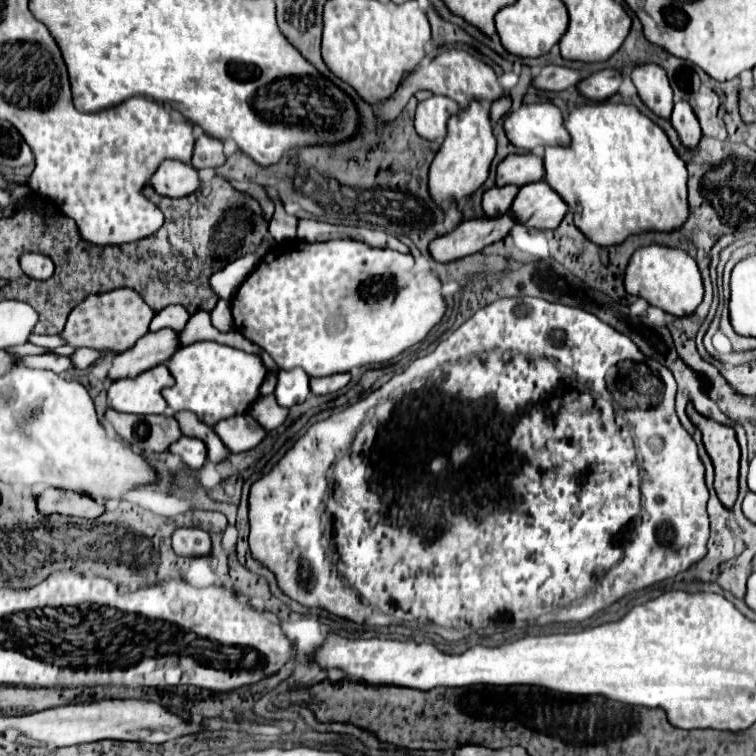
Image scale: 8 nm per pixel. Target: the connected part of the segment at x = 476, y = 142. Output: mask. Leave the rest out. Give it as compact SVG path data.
M471 102L469 108L459 110L459 114L447 122L447 136L429 168L427 190L431 190L431 200L441 208L447 208L451 202L459 204L463 198L469 198L487 180L493 156L495 136L489 120L489 108L483 102Z

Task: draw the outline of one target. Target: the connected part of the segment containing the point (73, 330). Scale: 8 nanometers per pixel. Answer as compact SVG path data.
M119 288L105 294L87 296L87 300L83 300L79 308L75 308L69 314L67 326L61 332L61 336L67 340L67 344L75 348L85 346L95 350L113 350L115 354L119 354L133 348L135 342L149 332L153 316L155 312L143 302L143 298L137 292L129 288Z

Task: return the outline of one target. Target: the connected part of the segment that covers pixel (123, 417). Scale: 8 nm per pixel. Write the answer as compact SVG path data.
M107 408L105 420L111 422L115 432L131 446L141 448L143 452L165 452L175 440L181 438L179 424L173 416L141 416L141 414L123 414L113 408Z

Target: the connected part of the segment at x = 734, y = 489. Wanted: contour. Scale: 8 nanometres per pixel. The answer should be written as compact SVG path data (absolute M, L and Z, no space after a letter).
M691 410L693 424L699 424L703 444L715 466L715 492L725 508L733 508L739 494L739 444L733 428L703 418Z

